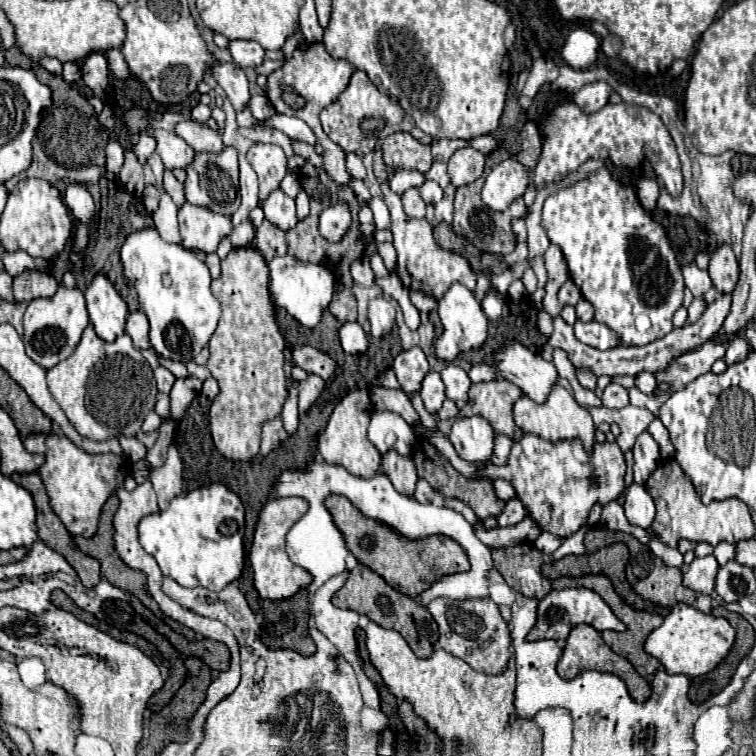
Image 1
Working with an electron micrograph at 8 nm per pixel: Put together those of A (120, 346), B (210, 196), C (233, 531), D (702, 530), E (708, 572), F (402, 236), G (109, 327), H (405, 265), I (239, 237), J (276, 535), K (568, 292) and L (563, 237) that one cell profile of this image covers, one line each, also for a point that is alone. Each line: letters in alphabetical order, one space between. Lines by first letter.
A
B
C
D
E
F H
G
I
J
K
L

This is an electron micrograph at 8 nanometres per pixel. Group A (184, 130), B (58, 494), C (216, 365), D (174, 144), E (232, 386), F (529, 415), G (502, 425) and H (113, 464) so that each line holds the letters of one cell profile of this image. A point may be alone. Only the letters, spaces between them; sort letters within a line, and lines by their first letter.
A
B H
C E
D
F
G

